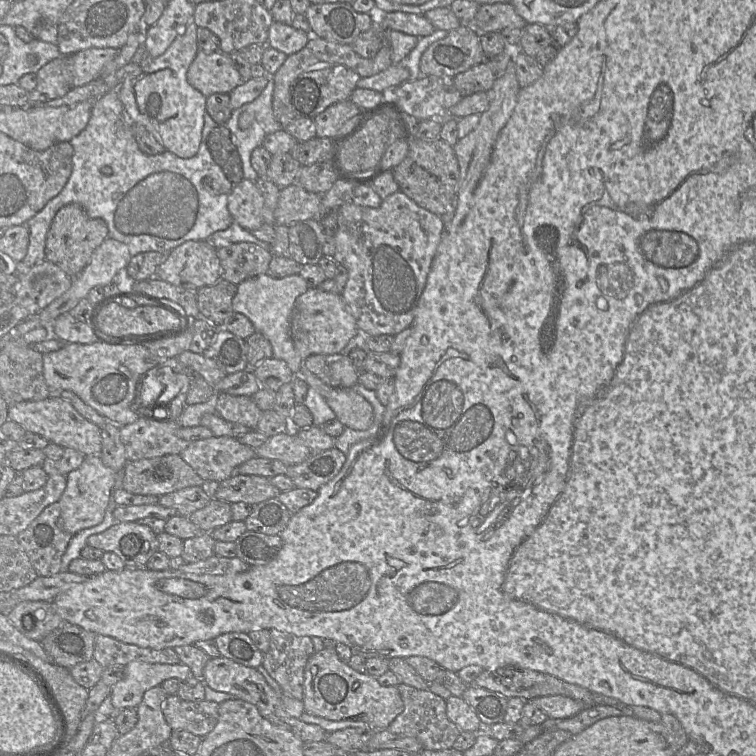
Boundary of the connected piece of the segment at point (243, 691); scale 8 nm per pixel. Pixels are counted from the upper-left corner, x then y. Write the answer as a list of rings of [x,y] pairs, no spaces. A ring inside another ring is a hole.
[[[224,656],[210,658],[204,668],[203,682],[215,691],[228,693],[234,698],[254,704],[264,718],[280,728],[291,731],[304,743],[327,740],[329,733],[320,726],[291,717],[284,711],[280,695],[274,691],[256,668],[236,663]]]

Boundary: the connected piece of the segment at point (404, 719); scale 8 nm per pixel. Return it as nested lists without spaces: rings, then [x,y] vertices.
[[[400,683],[399,689],[403,700],[403,711],[387,728],[393,734],[414,737],[422,744],[423,749],[445,750],[452,748],[459,734],[460,728],[447,716],[446,700],[430,690],[421,690],[405,683]]]

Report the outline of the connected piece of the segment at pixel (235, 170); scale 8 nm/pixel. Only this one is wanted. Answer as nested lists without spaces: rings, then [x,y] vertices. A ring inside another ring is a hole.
[[[217,124],[208,136],[207,145],[212,158],[227,179],[233,185],[240,183],[244,179],[243,166],[229,129],[225,125]]]

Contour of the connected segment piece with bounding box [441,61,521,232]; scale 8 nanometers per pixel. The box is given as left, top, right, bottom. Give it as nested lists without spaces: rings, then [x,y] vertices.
[[[512,61],[506,71],[501,76],[497,76],[489,91],[489,107],[480,115],[477,127],[464,138],[458,139],[453,146],[460,169],[459,187],[452,209],[441,216],[444,232],[456,230],[469,214],[476,191],[490,165],[499,135],[509,121],[517,104],[520,89],[515,63]]]

